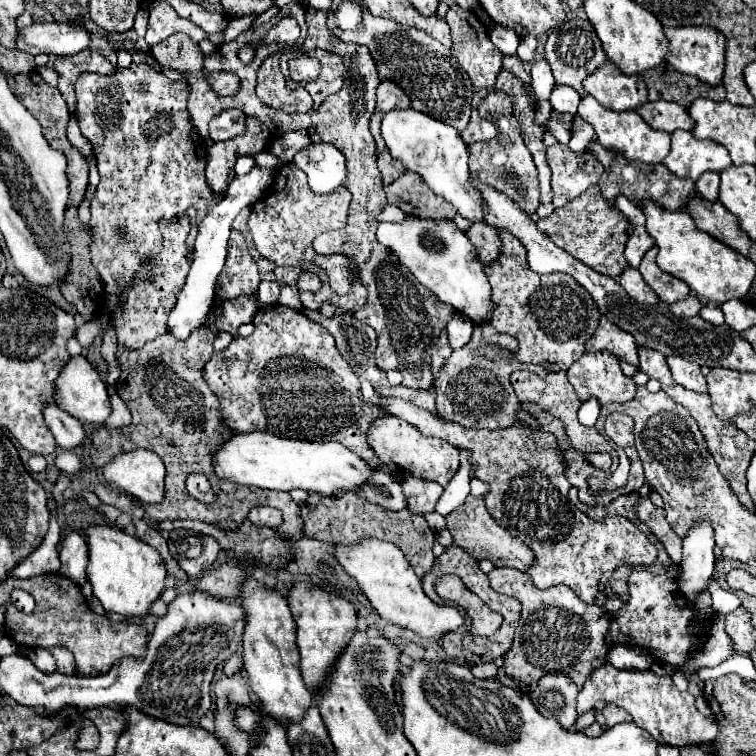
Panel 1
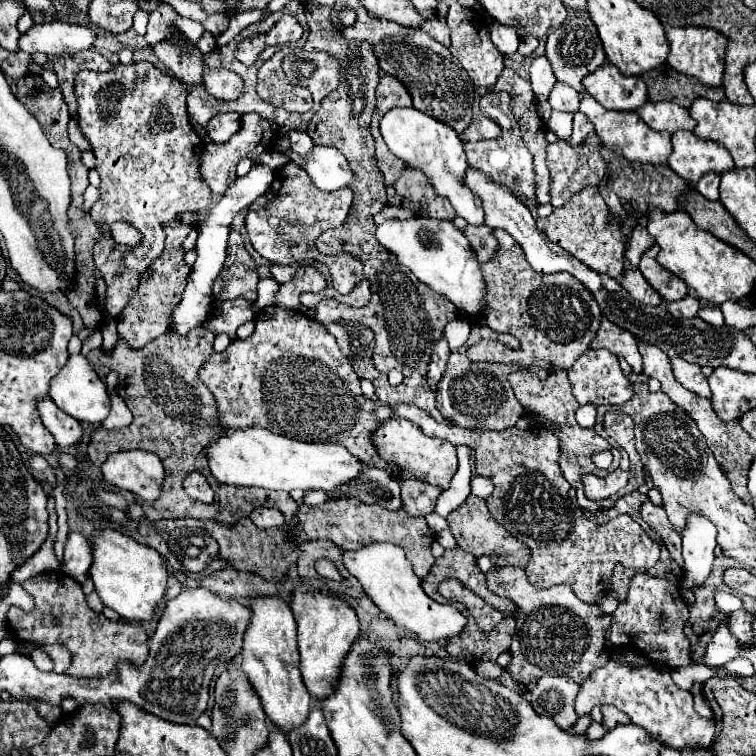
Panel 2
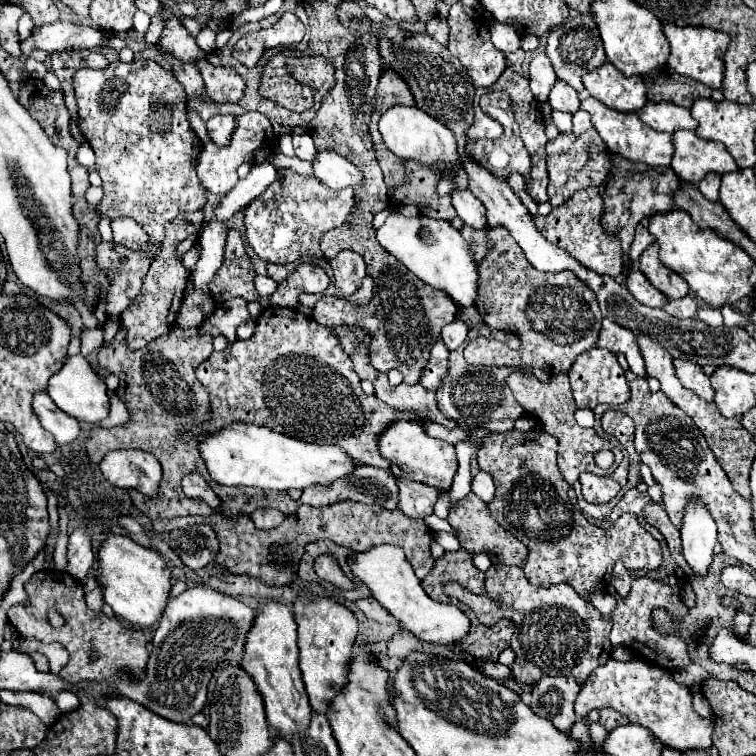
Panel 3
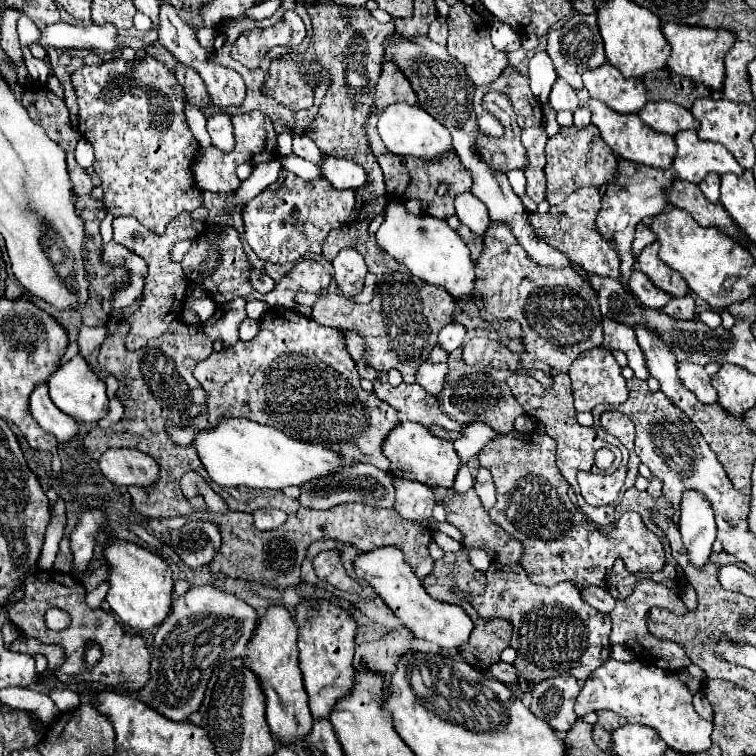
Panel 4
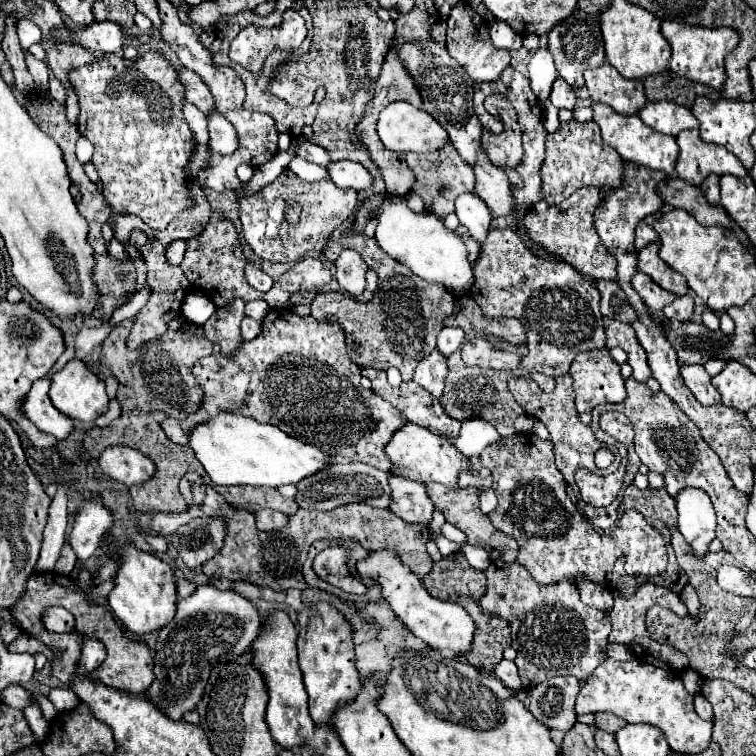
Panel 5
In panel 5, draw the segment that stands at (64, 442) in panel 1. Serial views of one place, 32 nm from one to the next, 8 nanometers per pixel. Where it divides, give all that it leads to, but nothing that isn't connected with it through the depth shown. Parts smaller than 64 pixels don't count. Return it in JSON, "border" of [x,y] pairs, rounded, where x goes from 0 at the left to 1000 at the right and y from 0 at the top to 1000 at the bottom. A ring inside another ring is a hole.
{"border":[[[48,505],[40,516],[40,521],[32,526],[32,548],[61,574],[74,577],[77,582],[90,579],[98,571],[98,556],[85,550],[71,540],[71,534],[63,526],[61,508]],[[58,513],[58,516],[53,516]]]}

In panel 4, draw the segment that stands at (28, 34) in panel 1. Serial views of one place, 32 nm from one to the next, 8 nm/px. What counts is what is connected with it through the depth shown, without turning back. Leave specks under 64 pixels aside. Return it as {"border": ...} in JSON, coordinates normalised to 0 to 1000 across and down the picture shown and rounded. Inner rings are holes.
{"border":[[[74,29],[53,40],[53,58],[56,63],[74,63],[74,66],[93,66],[93,63],[114,63],[127,69],[153,69],[153,48],[156,40],[148,32],[87,32]],[[42,71],[32,74],[32,82],[34,82],[34,90],[37,90],[37,95],[40,95],[42,106],[45,106],[48,111],[61,114],[61,101],[63,101],[63,95],[66,95],[63,85],[61,85],[61,82],[56,82],[56,79],[48,79]]]}

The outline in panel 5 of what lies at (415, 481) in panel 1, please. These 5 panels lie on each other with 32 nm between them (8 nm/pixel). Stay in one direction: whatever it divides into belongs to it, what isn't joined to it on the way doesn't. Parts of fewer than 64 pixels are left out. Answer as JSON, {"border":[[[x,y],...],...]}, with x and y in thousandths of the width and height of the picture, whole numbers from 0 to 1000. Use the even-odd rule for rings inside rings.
{"border":[[[519,630],[516,640],[519,640],[516,675],[524,677],[524,683],[548,693],[566,693],[571,688],[574,667],[561,640],[545,638],[532,630]]]}

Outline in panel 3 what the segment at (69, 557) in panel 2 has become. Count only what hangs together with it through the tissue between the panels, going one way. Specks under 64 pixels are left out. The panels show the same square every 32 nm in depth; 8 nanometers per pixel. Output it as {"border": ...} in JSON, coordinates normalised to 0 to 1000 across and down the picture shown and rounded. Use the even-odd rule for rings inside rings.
{"border":[[[111,698],[98,701],[93,706],[93,717],[90,717],[90,749],[87,757],[93,762],[101,762],[101,767],[111,770],[116,754],[124,746],[124,735],[122,735],[122,717],[119,709]]]}

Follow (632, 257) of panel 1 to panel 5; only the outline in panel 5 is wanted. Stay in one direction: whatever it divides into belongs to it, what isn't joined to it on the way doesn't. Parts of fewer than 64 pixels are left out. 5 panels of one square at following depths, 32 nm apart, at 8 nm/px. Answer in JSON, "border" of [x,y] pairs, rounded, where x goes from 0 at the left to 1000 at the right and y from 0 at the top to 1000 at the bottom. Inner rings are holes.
{"border":[[[848,292],[840,303],[839,328],[841,328],[841,333],[847,333],[854,323],[866,320],[870,315],[870,310],[868,310],[862,299],[854,296],[852,292]]]}

